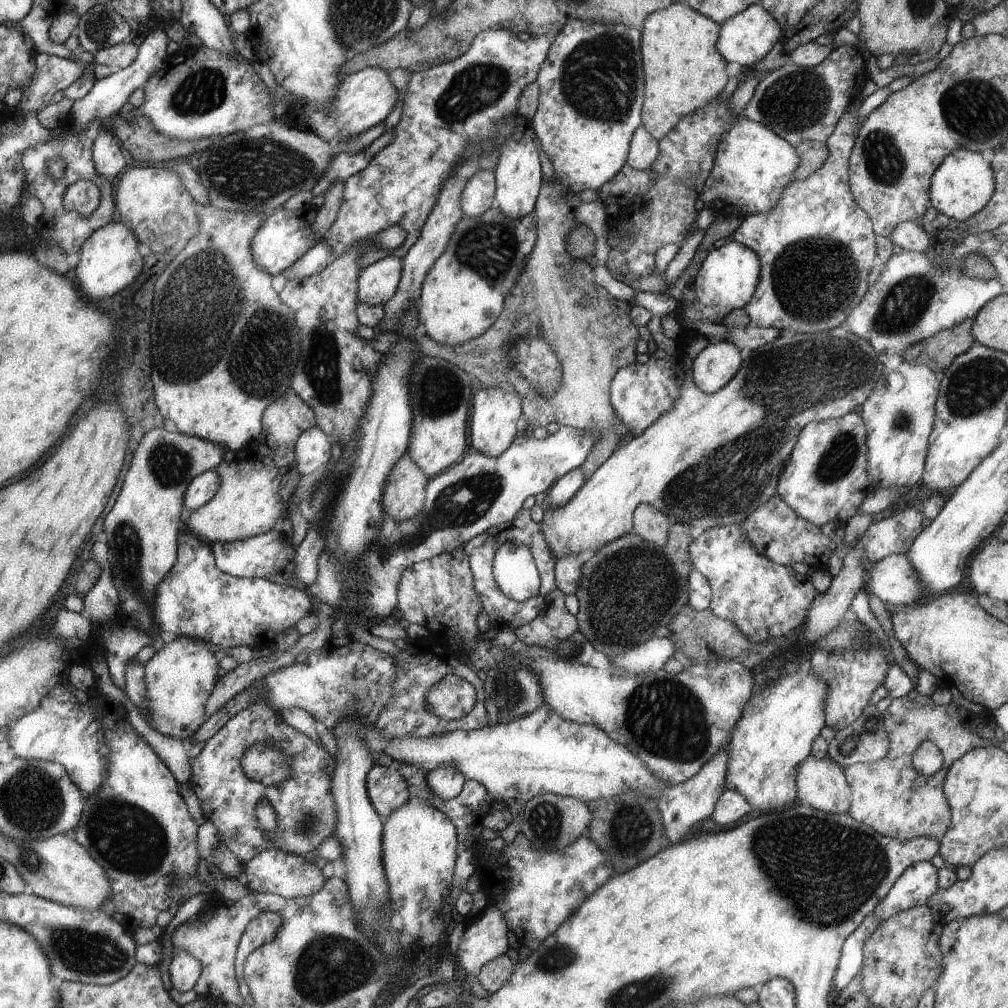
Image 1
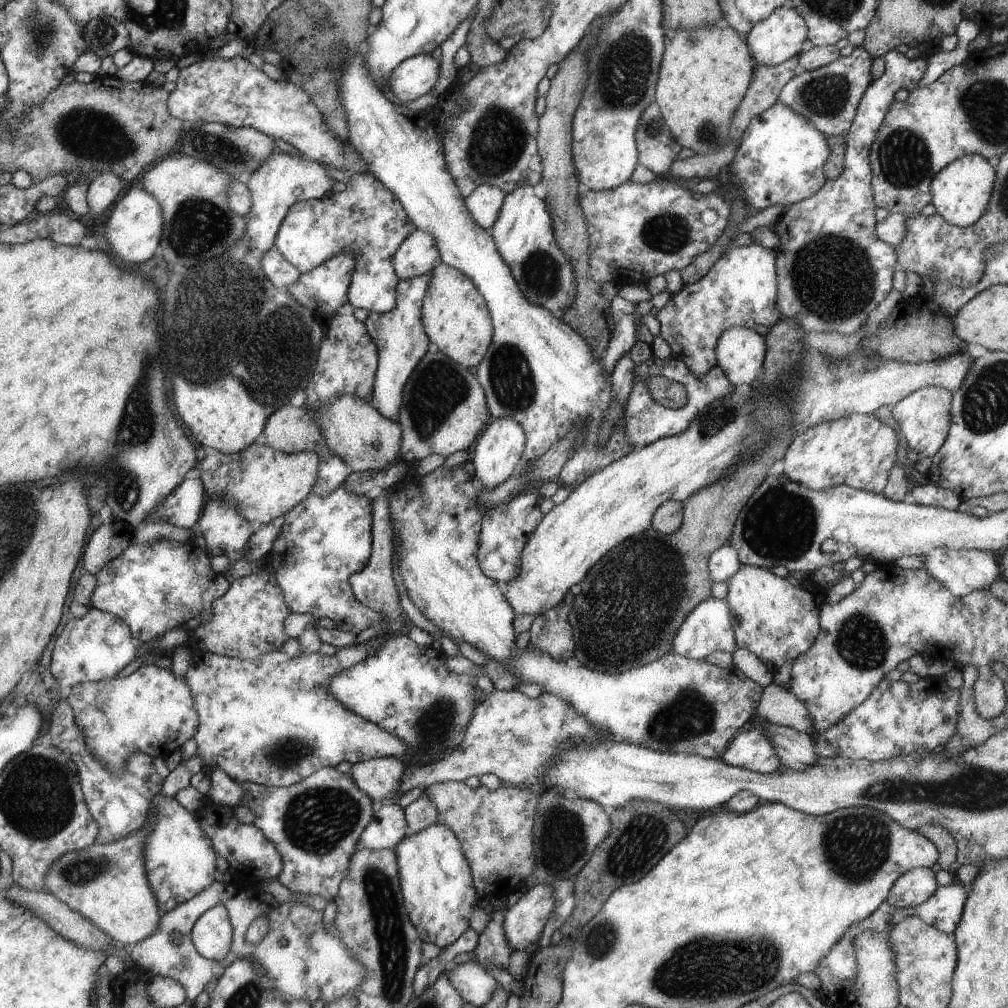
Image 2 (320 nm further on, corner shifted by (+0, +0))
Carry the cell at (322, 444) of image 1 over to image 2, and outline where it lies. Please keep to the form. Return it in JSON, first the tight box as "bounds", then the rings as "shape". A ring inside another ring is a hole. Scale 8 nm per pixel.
{"bounds":[314,452,351,497],"shape":[[[329,452],[326,459],[319,460],[318,482],[314,486],[314,494],[323,497],[330,495],[344,486],[351,471],[338,454]]]}

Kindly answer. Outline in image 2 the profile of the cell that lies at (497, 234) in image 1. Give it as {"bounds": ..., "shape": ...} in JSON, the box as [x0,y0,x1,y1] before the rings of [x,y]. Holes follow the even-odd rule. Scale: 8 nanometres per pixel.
{"bounds":[422,261,494,367],"shape":[[[442,261],[431,270],[431,280],[422,304],[422,321],[432,344],[464,367],[478,367],[491,348],[494,325],[487,301],[465,273]]]}

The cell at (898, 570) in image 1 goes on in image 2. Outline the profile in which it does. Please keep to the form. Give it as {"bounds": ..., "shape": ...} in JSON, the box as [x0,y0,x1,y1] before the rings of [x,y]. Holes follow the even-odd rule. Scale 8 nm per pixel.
{"bounds":[922,547,1002,596],"shape":[[[940,547],[932,549],[924,560],[922,569],[926,569],[933,579],[938,579],[948,590],[956,596],[964,596],[977,590],[986,590],[998,579],[1002,578],[999,557],[992,551],[978,549],[949,549]]]}

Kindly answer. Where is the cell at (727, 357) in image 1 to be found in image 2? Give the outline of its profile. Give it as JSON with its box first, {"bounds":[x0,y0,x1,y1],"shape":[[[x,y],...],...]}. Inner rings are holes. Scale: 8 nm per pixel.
{"bounds":[715,327,767,387],"shape":[[[732,327],[720,335],[715,353],[718,366],[735,387],[752,385],[763,367],[767,346],[755,329]]]}

